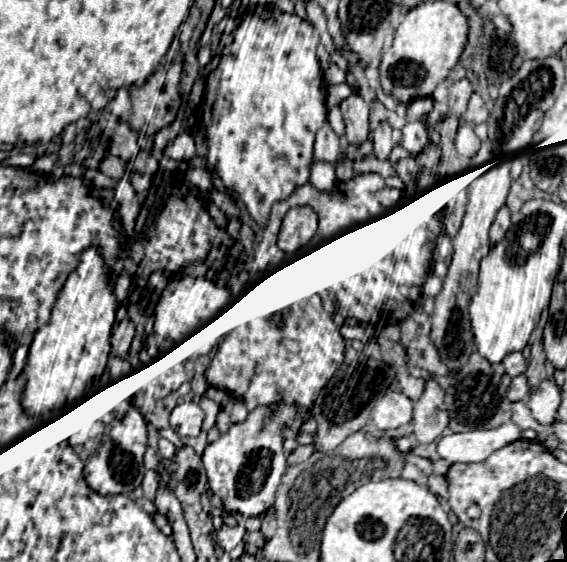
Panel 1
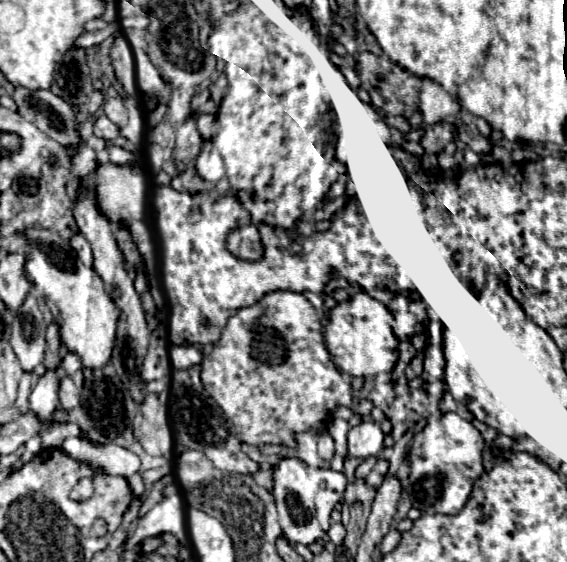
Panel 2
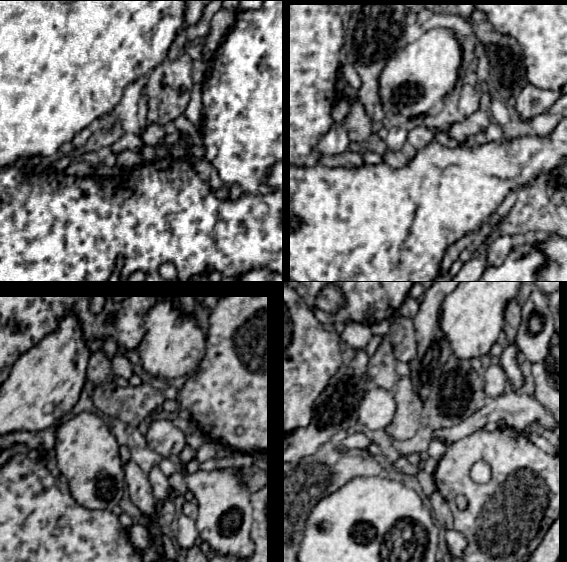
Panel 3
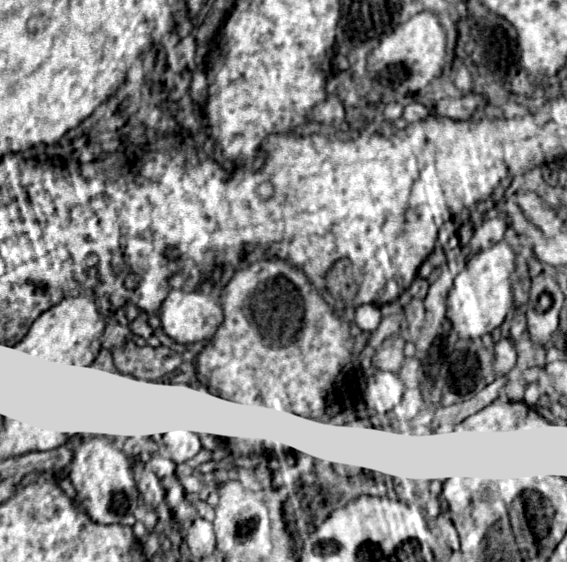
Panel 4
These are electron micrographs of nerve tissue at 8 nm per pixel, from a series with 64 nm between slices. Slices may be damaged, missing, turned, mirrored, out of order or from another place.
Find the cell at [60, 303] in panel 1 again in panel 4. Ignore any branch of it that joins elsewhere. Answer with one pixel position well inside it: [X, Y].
[62, 343]

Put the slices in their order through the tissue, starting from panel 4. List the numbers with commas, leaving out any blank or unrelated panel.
4, 3, 2, 1

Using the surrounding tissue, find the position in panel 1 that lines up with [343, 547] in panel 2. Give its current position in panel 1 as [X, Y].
[203, 529]

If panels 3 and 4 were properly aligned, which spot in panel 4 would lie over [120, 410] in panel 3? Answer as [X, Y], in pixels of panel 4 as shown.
[139, 369]

